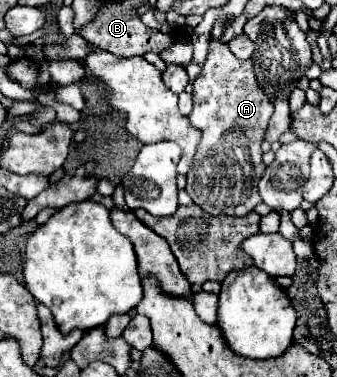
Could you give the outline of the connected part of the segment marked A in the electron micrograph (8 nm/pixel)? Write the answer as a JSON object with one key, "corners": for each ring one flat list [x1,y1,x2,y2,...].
{"corners":[[212,40,208,58,202,66,200,76,194,82,194,108,188,116,190,124,202,132,202,140,198,144,196,156,190,164,190,170,186,174,186,192,194,200,194,204,202,206,202,210,210,214,228,214,228,216,246,216,250,214,262,200,258,196,258,182,266,170,262,164,262,150,260,144,264,140,268,120,274,112,272,104,268,102,266,94,258,90,256,86,256,74,252,68,252,60,238,60,234,54,230,54,228,46,222,42]]}

